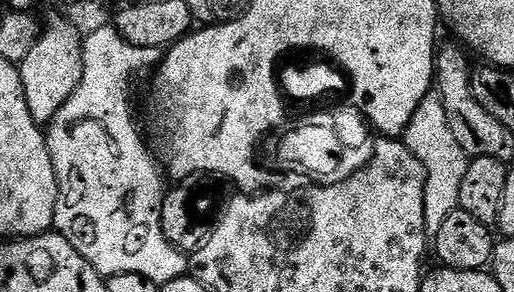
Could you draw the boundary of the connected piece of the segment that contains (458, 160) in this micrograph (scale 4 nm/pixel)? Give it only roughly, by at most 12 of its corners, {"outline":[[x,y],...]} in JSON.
{"outline":[[430,92],[414,110],[405,147],[425,169],[425,233],[459,209],[471,161]]}

